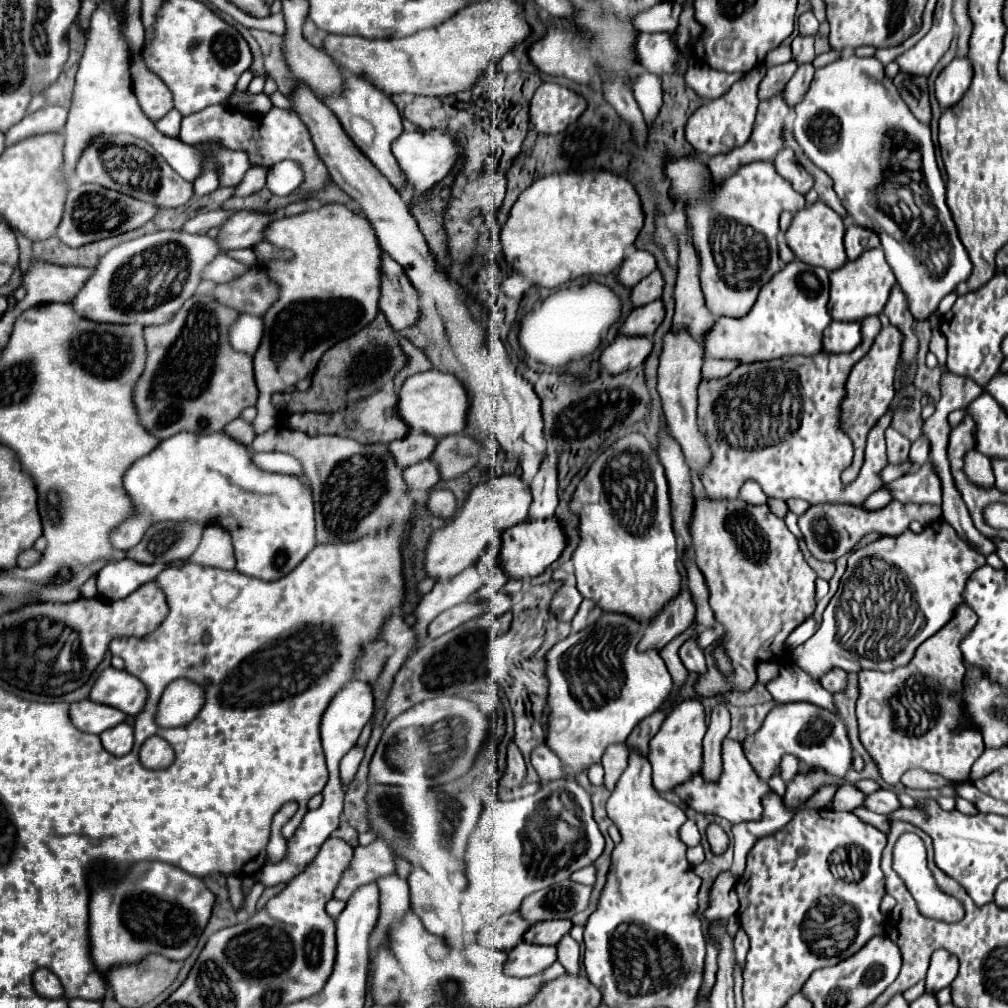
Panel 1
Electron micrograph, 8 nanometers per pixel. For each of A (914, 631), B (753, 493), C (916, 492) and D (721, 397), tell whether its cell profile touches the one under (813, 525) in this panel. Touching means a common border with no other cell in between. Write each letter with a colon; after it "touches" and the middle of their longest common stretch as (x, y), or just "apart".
A: touches (895, 535)
B: apart
C: touches (917, 503)
D: touches (837, 501)

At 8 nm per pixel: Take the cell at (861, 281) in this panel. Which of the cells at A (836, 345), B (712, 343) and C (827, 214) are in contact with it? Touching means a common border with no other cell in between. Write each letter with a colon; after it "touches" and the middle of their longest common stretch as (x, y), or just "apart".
A: touches (847, 321)
B: touches (828, 298)
C: touches (839, 267)

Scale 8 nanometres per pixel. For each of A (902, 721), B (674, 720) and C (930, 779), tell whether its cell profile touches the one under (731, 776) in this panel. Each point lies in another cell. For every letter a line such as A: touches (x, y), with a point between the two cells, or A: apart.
A: apart
B: touches (686, 781)
C: apart

